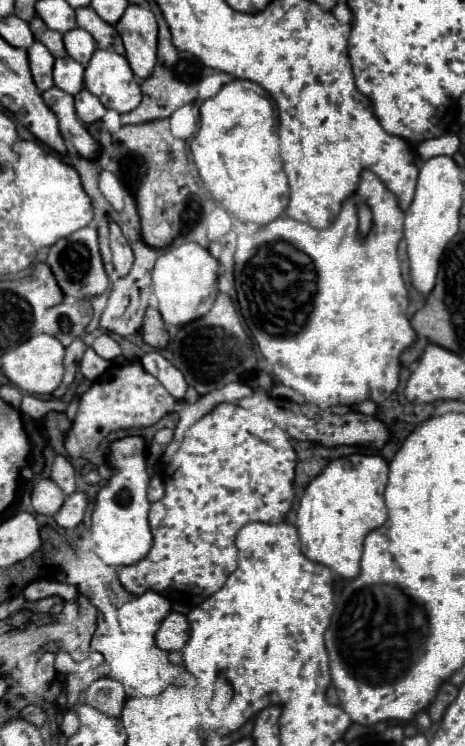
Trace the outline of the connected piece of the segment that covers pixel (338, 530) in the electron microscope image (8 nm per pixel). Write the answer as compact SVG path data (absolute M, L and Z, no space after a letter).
M346 455L330 461L304 489L296 527L302 553L334 569L340 577L356 577L360 571L364 537L386 521L384 489L388 483L388 463L380 455Z

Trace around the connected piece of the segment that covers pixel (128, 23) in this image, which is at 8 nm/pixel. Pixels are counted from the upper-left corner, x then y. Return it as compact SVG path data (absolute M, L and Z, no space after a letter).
M128 5L120 21L116 23L116 31L122 37L126 59L136 77L150 77L156 65L156 37L158 25L154 13L142 5Z

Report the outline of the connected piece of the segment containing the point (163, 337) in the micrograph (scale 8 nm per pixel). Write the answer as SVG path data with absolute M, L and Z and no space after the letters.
M150 307L144 315L142 339L144 339L144 343L148 343L156 349L164 349L168 345L168 331L164 327L164 321L162 321L158 309L154 309L154 307Z

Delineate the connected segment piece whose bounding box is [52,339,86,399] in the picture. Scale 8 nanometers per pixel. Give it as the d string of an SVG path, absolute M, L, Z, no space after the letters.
M76 339L76 341L72 341L72 345L66 347L66 357L64 357L64 377L62 377L60 387L52 393L56 399L62 399L62 397L66 395L68 387L72 385L74 375L76 375L76 371L78 371L78 363L80 363L84 351L86 351L86 347L84 347L82 339Z

